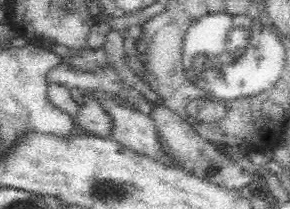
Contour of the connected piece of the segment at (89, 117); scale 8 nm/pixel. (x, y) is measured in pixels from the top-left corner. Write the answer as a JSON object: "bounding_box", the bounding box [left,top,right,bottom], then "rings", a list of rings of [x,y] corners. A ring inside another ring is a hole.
{"bounding_box":[72,90,112,138],"rings":[[[86,90],[86,106],[82,110],[78,110],[78,114],[72,116],[78,124],[78,128],[84,134],[92,134],[92,136],[102,136],[102,138],[110,138],[112,136],[112,120],[110,116],[102,110],[102,106],[90,96],[90,90]]]}

